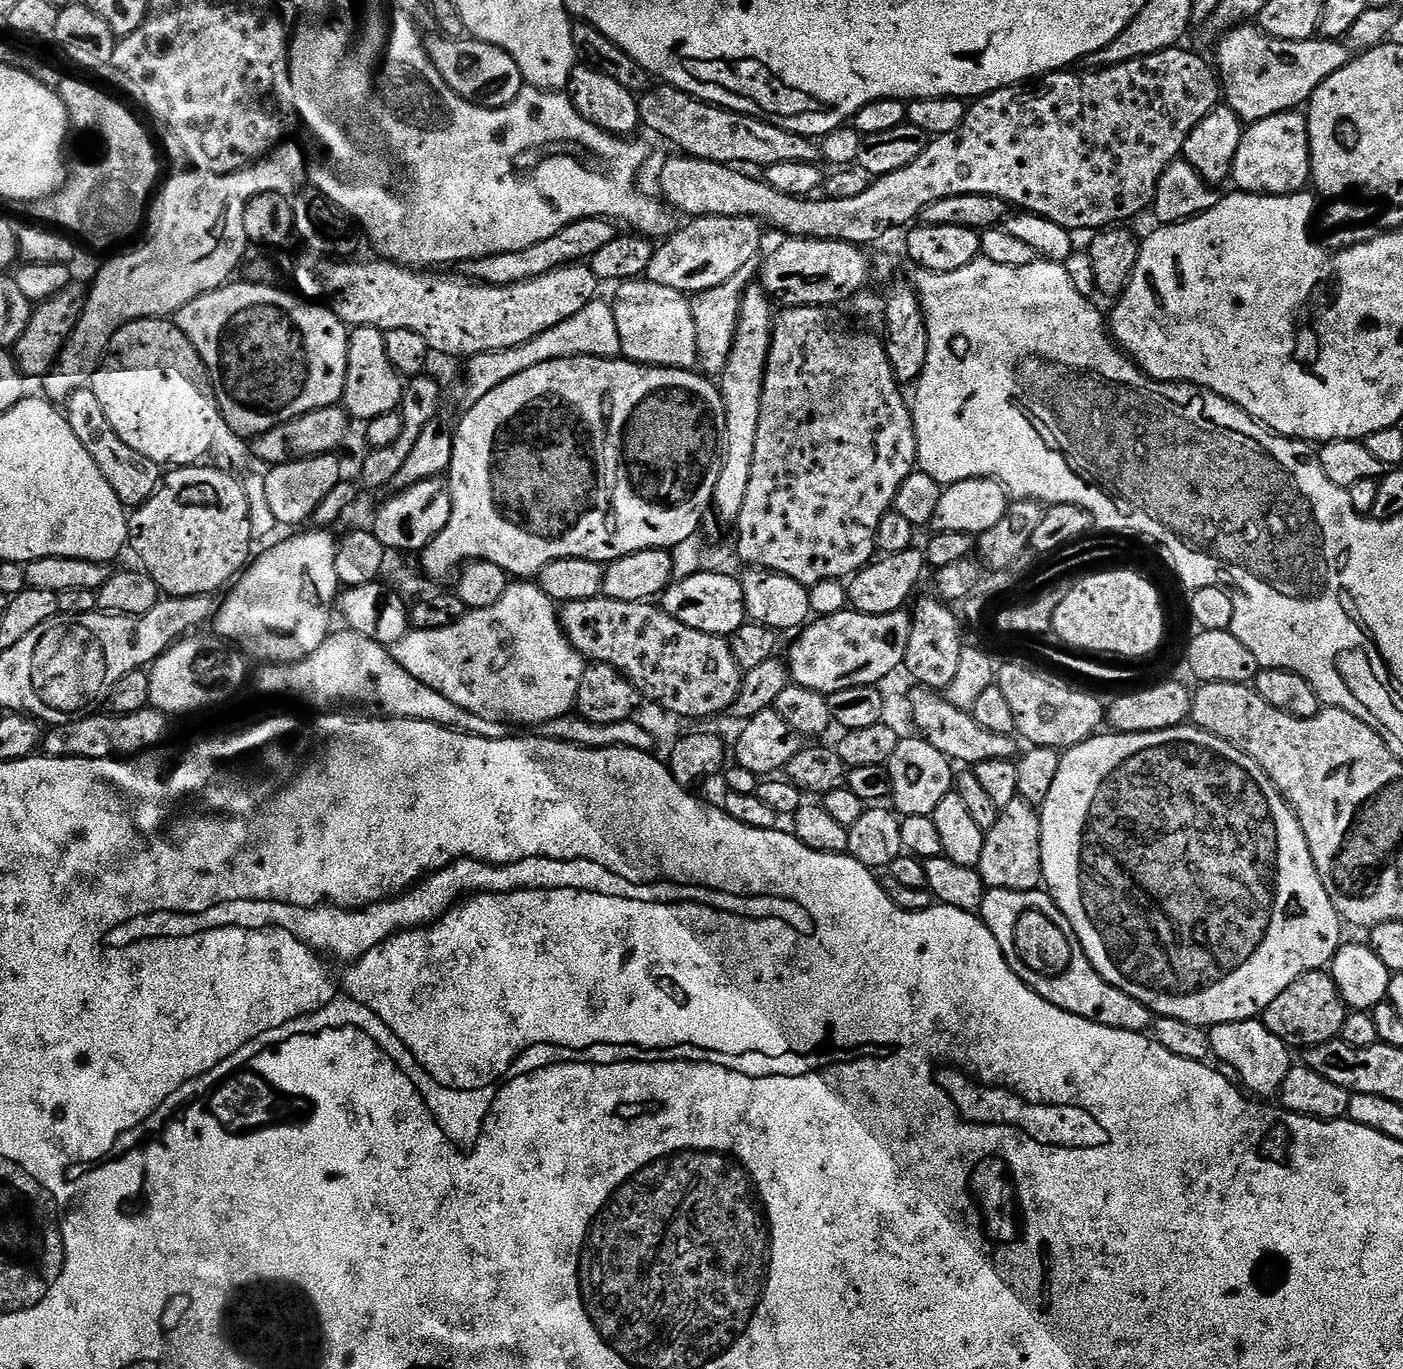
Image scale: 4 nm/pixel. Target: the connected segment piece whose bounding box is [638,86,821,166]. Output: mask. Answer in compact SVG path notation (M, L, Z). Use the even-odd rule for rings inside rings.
M653 87L639 97L640 123L645 129L648 127L654 135L669 140L676 147L673 149L679 150L685 156L733 166L767 166L778 162L816 164L821 159L815 139L787 132L753 116L731 112L729 108L717 108L715 104L697 100L695 96L677 88L659 87Z

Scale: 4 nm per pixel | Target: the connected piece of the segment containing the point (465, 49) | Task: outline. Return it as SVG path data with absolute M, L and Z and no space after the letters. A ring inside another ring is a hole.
M436 34L427 41L426 47L429 58L450 90L480 108L504 108L512 104L526 86L524 76L518 70L518 62L514 62L514 58L498 46L490 46L475 38L448 39Z

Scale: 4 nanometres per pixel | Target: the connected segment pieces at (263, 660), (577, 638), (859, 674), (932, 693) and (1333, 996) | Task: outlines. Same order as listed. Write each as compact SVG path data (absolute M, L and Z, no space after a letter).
M311 530L311 531L312 532L304 532L301 534L301 536L292 536L289 538L289 540L284 540L281 542L281 544L276 544L273 546L273 548L266 549L265 552L262 553L260 557L258 557L259 555L257 555L255 557L255 559L253 559L251 561L251 563L249 563L247 565L247 567L245 567L242 575L239 577L239 579L237 579L235 581L235 583L233 583L231 585L230 591L227 593L227 595L229 594L229 596L225 598L224 604L223 604L223 600L222 600L222 603L216 609L216 614L214 617L214 625L216 624L216 632L217 633L215 632L215 635L217 637L219 637L219 639L221 641L231 642L233 645L235 645L235 647L237 649L239 649L239 651L244 653L245 657L251 658L253 661L255 661L254 659L260 660L260 661L256 661L256 662L259 662L261 665L266 665L266 664L299 664L301 660L307 660L309 656L313 656L314 653L317 652L317 650L319 650L320 647L322 646L322 642L326 642L326 638L333 631L334 625L332 625L332 616L333 616L333 620L334 620L334 609L337 607L338 597L342 591L342 585L340 583L340 579L338 578L338 566L336 565L336 549L338 547L338 540L337 540L337 537L334 538L331 536L333 534L331 531L328 531L328 530Z
M601 594L563 605L559 609L560 624L578 655L594 664L614 666L614 670L621 672L638 689L645 701L653 700L658 707L688 720L704 720L719 712L727 713L738 698L742 681L742 670L738 662L734 662L727 639L702 630L690 630L690 626L682 626L682 622L670 618L663 607L656 605L655 608L654 605L642 600L618 602Z
M845 610L813 619L799 633L786 655L791 683L800 684L823 696L854 686L876 686L904 664L910 616L901 610L890 614L862 614Z
M919 686L908 696L908 704L912 707L912 720L916 723L915 731L923 740L930 742L934 750L942 750L942 754L960 766L975 766L987 760L1015 761L1018 756L1016 736L993 734L990 730L978 726L974 718L965 709L958 708L941 695L939 691L927 686Z
M1327 971L1307 972L1299 976L1266 1010L1262 1019L1266 1030L1274 1034L1274 1038L1282 1038L1289 1049L1307 1050L1337 1039L1342 1030L1342 1022L1346 1022L1349 1007L1345 1004L1342 994L1338 994L1338 986Z

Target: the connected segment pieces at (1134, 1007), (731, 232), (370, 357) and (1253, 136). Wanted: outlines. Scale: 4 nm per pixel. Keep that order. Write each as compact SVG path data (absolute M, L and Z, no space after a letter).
M990 888L984 893L978 915L990 930L990 934L994 934L994 938L998 940L998 946L1002 946L1002 954L1006 958L1010 970L1014 970L1014 974L1018 974L1018 978L1022 978L1022 982L1026 986L1030 986L1030 990L1034 990L1039 996L1046 998L1046 1002L1058 1006L1058 1010L1066 1010L1078 1018L1086 1018L1090 1022L1098 1022L1102 1026L1110 1026L1114 1030L1147 1033L1154 1023L1154 1013L1142 1002L1138 1002L1136 998L1130 998L1130 994L1126 994L1110 982L1106 982L1106 978L1102 978L1102 974L1098 974L1098 970L1094 970L1090 958L1078 956L1066 976L1052 972L1052 974L1044 974L1042 978L1036 978L1032 972L1028 972L1020 966L1020 962L1016 960L1018 956L1012 954L1012 948L1014 948L1012 936L1016 930L1016 916L1022 910L1032 908L1032 906L1036 908L1040 904L1046 904L1048 910L1056 910L1056 903L1044 890L1019 892L1018 890Z
M697 216L689 219L687 223L681 232L673 231L667 237L669 240L661 248L659 245L653 251L652 261L646 273L648 282L685 294L695 294L722 285L728 278L733 278L746 262L761 255L762 225L759 220L749 216Z
M352 328L348 334L348 369L342 407L353 421L369 422L399 409L406 384L390 366L384 333L379 328Z
M1299 111L1283 112L1243 129L1230 177L1239 191L1250 192L1253 196L1289 196L1305 191L1311 175L1308 121Z

